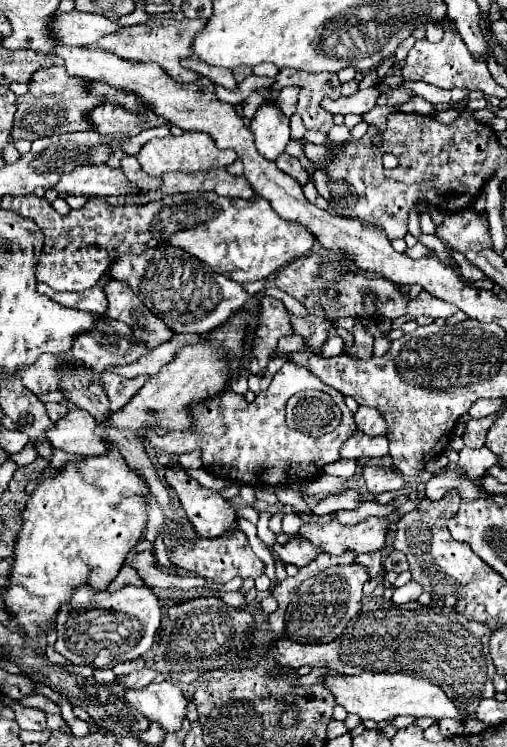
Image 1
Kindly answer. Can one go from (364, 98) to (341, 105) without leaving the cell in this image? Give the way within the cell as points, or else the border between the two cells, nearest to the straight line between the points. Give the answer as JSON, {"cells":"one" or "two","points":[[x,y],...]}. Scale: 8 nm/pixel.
{"cells":"one","points":[[352,104]]}

